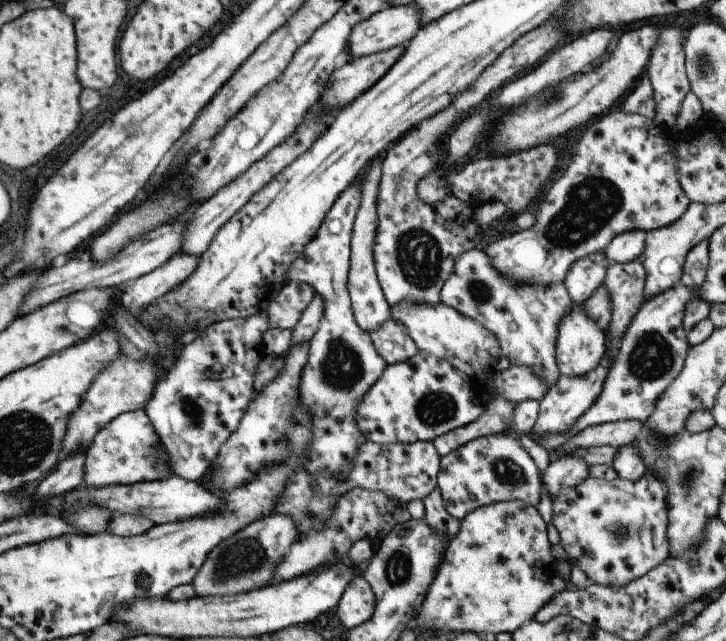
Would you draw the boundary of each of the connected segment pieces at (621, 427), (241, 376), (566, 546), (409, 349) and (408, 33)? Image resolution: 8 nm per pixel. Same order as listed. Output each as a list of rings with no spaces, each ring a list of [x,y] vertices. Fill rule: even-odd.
[[[623,419],[610,423],[601,423],[584,428],[576,435],[572,435],[559,448],[564,454],[577,447],[598,447],[609,445],[618,449],[627,443],[633,443],[641,434],[642,422],[633,419]]]
[[[266,310],[246,319],[227,319],[206,326],[194,341],[182,346],[176,364],[156,382],[143,409],[166,448],[173,475],[199,481],[221,443],[237,428],[249,404],[253,373],[264,356],[261,340],[267,329]]]
[[[647,469],[638,479],[628,481],[625,479],[615,478],[607,482],[605,479],[594,479],[587,476],[583,482],[580,482],[575,488],[568,491],[560,492],[552,502],[552,519],[551,523],[556,528],[559,536],[559,544],[562,546],[563,551],[567,552],[567,556],[571,562],[575,563],[582,571],[583,574],[591,582],[603,586],[618,586],[622,587],[631,580],[643,576],[649,569],[656,567],[660,562],[663,562],[670,554],[668,538],[666,537],[666,528],[668,525],[668,518],[666,515],[666,501],[668,500],[668,490],[666,484],[658,477],[658,474],[653,469]]]
[[[391,318],[387,319],[376,331],[367,334],[377,354],[387,365],[408,361],[418,353],[403,325]]]
[[[413,2],[401,7],[384,7],[351,27],[349,55],[354,59],[405,45],[419,27]]]

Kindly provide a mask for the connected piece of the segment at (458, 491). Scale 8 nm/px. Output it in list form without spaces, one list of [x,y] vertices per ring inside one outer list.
[[[537,401],[517,403],[513,409],[512,427],[507,433],[466,442],[440,457],[436,485],[440,488],[444,507],[451,516],[460,520],[476,508],[507,501],[536,506],[542,488],[540,470],[528,452],[521,448],[518,438],[530,434],[537,413]]]

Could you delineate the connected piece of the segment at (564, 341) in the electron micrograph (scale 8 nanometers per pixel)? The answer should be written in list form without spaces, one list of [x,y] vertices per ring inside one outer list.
[[[582,304],[573,306],[561,317],[558,322],[557,336],[555,339],[555,362],[559,374],[567,376],[581,376],[589,372],[604,355],[605,332],[597,323],[589,318],[589,315],[582,309]]]

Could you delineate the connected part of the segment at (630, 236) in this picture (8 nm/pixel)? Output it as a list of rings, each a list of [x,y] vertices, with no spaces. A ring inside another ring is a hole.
[[[630,230],[616,234],[605,247],[603,254],[614,263],[626,263],[642,254],[646,231]]]

